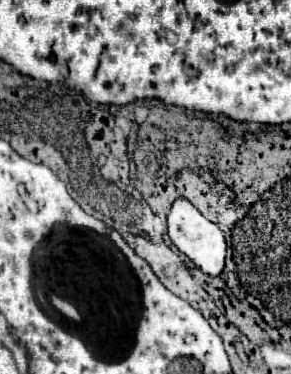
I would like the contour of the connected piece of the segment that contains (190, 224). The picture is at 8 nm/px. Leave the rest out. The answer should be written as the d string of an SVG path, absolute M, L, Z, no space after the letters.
M178 198L167 215L167 227L171 243L183 255L187 255L203 273L207 273L211 277L217 277L217 275L223 273L223 267L225 267L225 237L223 237L223 231L215 223L205 219L193 204L187 203L186 199Z

